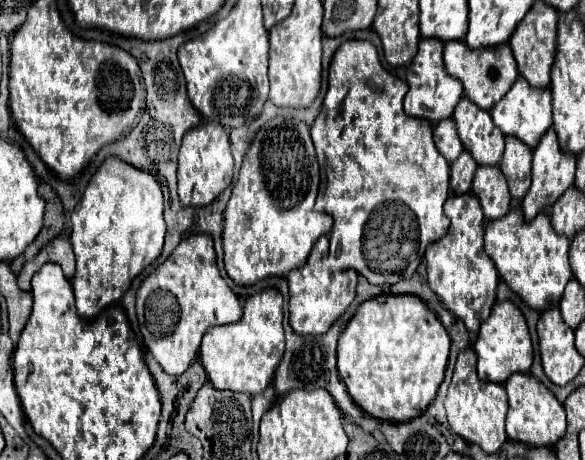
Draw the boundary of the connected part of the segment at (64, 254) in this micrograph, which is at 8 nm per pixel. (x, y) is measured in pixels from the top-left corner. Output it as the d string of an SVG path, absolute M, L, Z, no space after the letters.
M58 236L54 240L50 240L32 260L28 260L22 268L22 272L18 274L18 286L22 290L30 290L30 280L32 276L46 264L46 262L54 262L60 264L64 270L64 276L70 280L74 276L74 252L72 252L72 244Z

